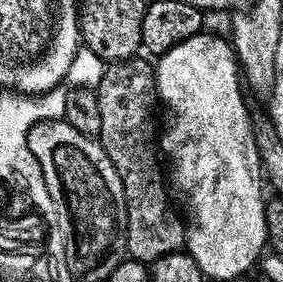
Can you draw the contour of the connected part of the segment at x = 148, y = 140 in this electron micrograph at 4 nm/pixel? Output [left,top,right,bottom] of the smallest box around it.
[95,60,186,263]

